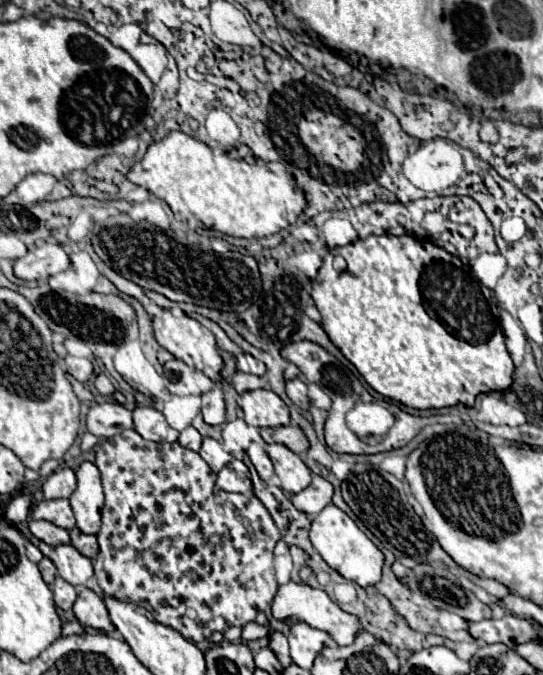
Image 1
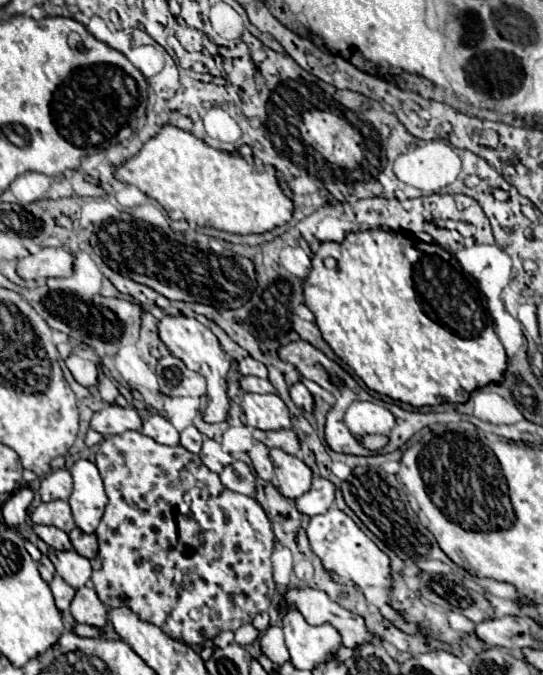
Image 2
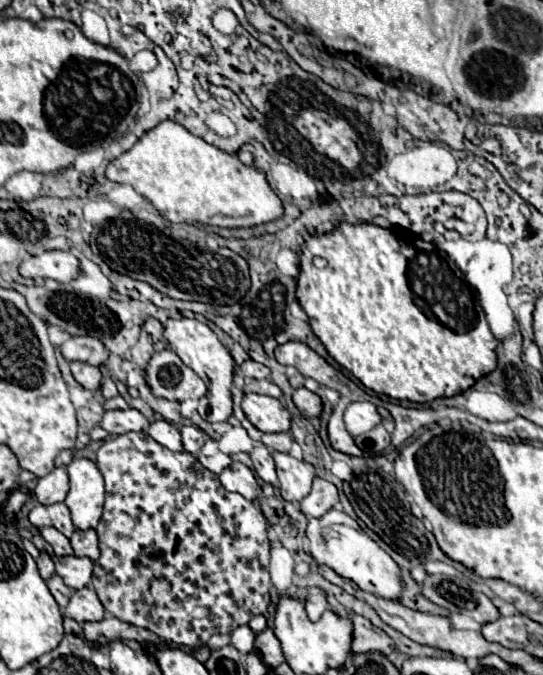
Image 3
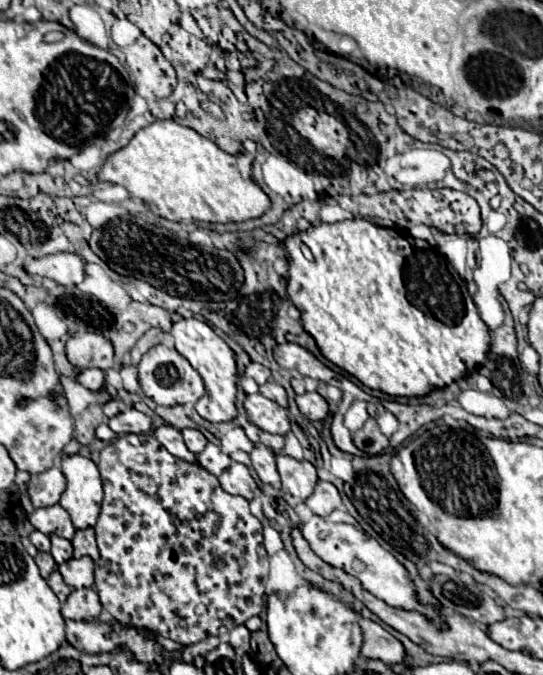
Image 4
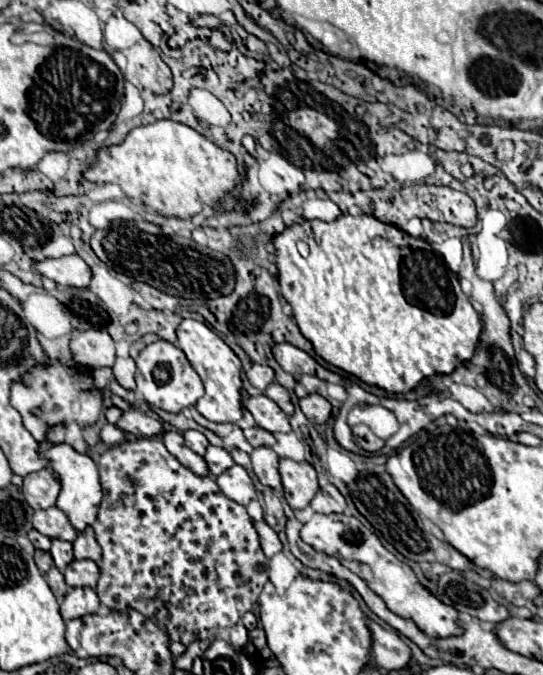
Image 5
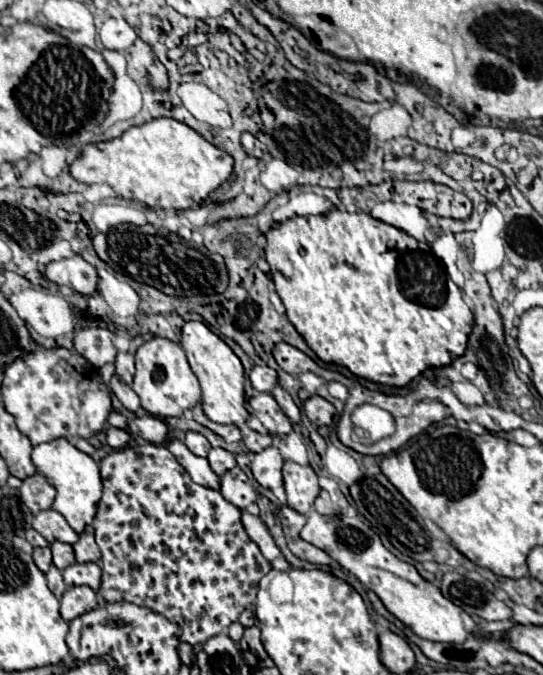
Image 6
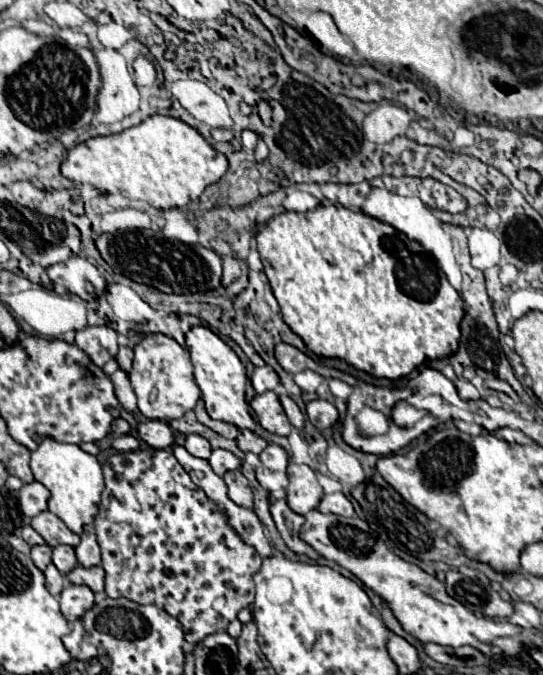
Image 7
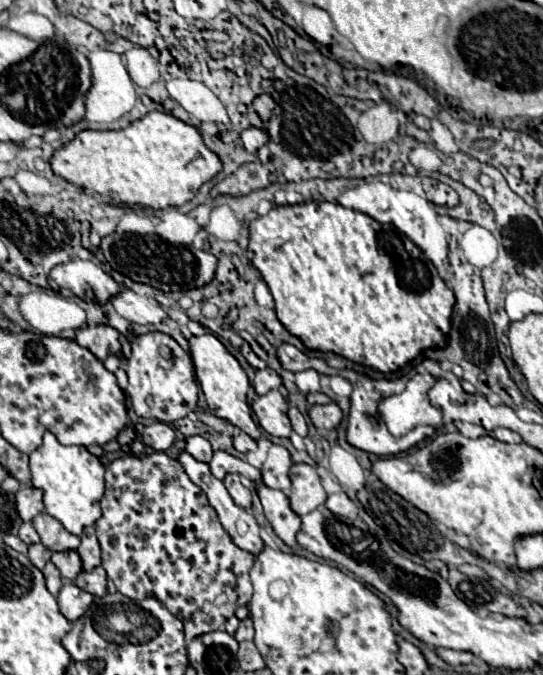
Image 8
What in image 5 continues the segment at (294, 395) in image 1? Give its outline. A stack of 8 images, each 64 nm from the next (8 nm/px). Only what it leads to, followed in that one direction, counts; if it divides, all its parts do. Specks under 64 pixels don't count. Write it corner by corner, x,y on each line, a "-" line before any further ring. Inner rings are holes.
308,394
308,396
300,398
300,408
306,414
306,418
314,424
324,424
332,412
330,402
326,398
322,398
320,394

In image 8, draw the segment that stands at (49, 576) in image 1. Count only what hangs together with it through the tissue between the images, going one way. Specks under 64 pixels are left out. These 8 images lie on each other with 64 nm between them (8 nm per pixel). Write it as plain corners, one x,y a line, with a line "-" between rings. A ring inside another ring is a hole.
32,544
30,546
30,552
28,552
28,558
32,560
32,564
36,566
36,568
44,568
46,566
46,562
50,560
50,556
52,556
52,552
48,550
48,548
44,548
44,544

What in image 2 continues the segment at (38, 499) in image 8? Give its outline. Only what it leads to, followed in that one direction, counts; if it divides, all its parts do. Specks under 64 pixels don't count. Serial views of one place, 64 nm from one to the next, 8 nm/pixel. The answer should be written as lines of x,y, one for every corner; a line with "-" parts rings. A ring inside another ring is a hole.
66,468
54,470
50,474
46,474
46,478
42,478
42,486
40,486
40,496
44,502
50,500
66,500
72,494
72,474

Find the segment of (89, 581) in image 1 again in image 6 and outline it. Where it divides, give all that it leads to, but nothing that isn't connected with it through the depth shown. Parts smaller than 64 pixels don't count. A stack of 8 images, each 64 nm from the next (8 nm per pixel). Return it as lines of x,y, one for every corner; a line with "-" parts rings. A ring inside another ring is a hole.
72,564
64,570
64,582
68,586
90,586
98,592
100,588
100,566
98,564

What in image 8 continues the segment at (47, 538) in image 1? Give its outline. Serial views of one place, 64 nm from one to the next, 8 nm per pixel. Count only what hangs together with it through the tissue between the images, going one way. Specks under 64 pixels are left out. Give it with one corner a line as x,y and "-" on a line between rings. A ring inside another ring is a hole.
74,550
54,552
54,554
52,554
52,562
54,562
54,566
60,570
62,578
68,578
68,580
74,580
76,574
82,570
80,556
78,556

